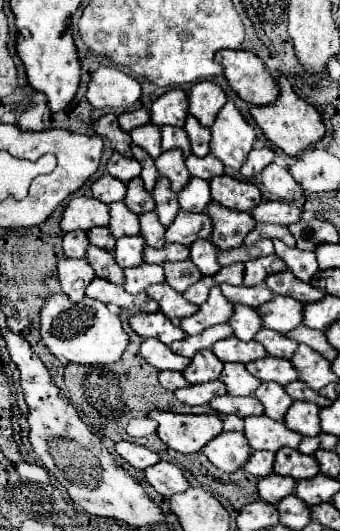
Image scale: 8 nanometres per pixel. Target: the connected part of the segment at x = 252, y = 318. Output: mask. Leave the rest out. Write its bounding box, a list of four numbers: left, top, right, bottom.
[228,306,262,340]

